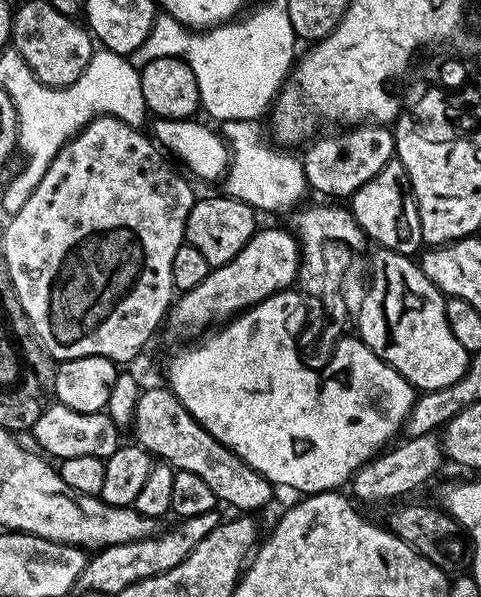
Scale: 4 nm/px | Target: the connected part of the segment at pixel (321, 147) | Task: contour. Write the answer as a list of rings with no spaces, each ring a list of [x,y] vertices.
[[[384,124],[340,128],[335,132],[337,134],[328,134],[325,138],[317,137],[303,151],[302,161],[306,180],[313,191],[325,194],[328,200],[348,200],[362,184],[374,180],[374,176],[396,158],[396,135]]]

